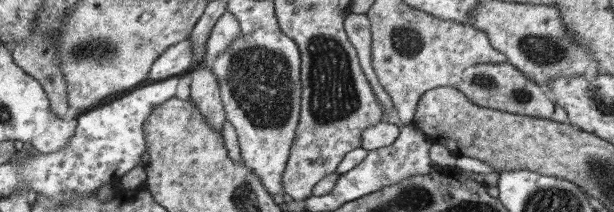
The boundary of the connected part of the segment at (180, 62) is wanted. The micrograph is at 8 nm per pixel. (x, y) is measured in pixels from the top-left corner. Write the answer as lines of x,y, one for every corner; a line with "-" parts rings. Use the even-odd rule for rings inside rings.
188,38
169,45
151,65
148,79
163,80
185,73
193,63
193,49

